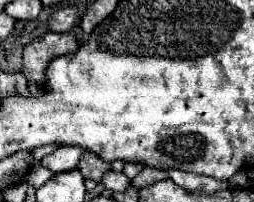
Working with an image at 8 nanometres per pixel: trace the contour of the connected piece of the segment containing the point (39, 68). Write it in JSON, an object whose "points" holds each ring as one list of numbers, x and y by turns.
{"points":[[47,32,43,38,29,42,23,48,23,74,27,82,43,86,47,64,57,56,71,54,73,50,77,50,77,38,69,32]]}

